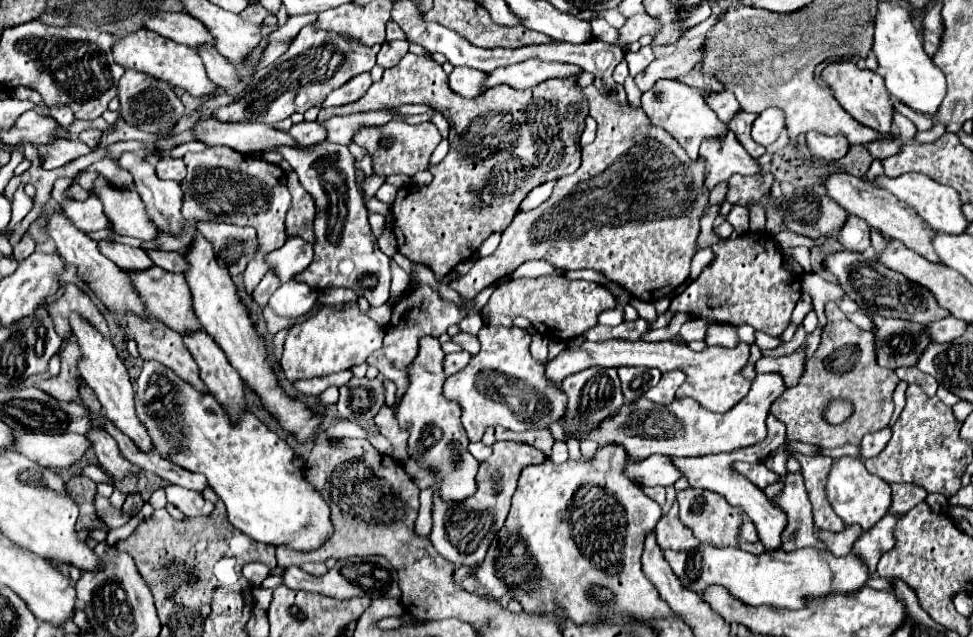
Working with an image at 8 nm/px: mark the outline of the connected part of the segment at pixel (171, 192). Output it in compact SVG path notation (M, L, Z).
M126 152L120 156L120 166L122 168L128 168L134 176L134 184L136 184L136 190L140 194L140 198L144 200L146 204L146 212L148 216L152 218L152 222L162 230L162 232L172 232L174 236L182 236L184 234L184 226L188 224L184 220L184 216L180 214L180 208L182 208L182 188L178 182L172 182L172 180L160 180L154 172L154 166L142 156L142 154L134 154L134 152Z

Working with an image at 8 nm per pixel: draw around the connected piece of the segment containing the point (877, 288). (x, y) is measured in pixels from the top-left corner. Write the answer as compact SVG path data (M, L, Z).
M838 252L828 256L824 266L842 282L840 286L844 288L844 292L868 312L876 312L884 318L904 318L920 324L930 324L948 316L948 312L944 312L944 308L940 308L936 300L932 300L932 294L926 288L906 280L902 274L886 268L880 262L866 262L864 254Z

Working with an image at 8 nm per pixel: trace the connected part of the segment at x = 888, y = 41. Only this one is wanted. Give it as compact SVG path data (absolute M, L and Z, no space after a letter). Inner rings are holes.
M892 2L880 4L876 28L874 28L874 54L880 64L880 74L886 80L886 90L892 98L910 106L912 110L936 116L938 108L946 96L946 78L940 68L932 62L932 58L924 52L920 32L912 24L912 16L906 8L894 6Z

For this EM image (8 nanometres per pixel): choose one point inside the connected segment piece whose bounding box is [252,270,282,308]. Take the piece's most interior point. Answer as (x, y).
(270, 282)

